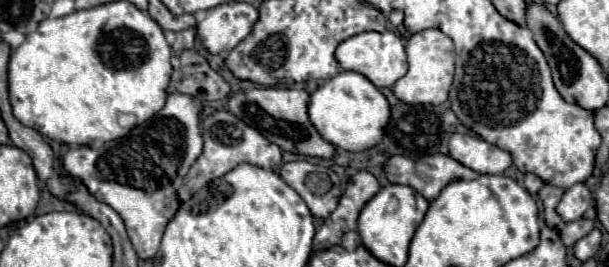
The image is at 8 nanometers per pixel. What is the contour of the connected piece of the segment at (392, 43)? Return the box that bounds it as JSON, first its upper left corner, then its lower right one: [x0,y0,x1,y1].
[335,31,407,87]

